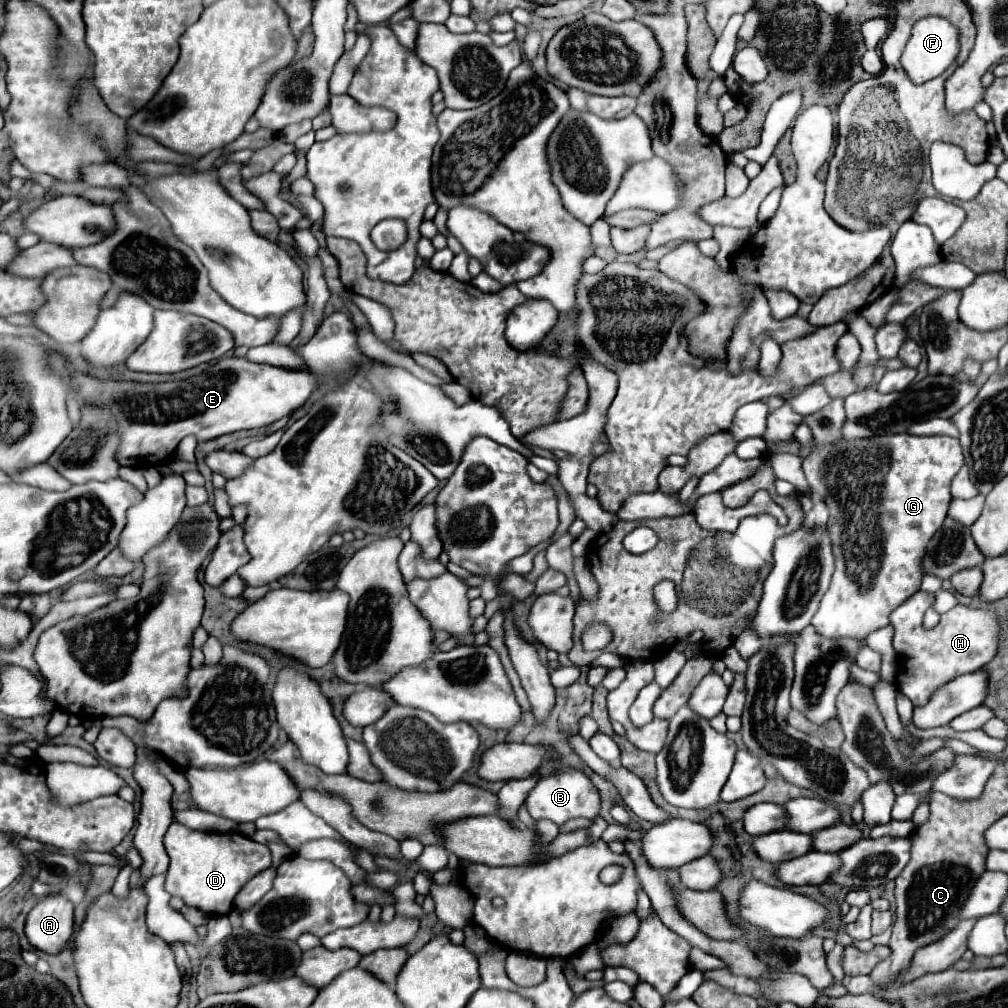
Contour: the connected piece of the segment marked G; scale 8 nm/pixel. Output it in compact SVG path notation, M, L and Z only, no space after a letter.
M888 434L858 440L842 440L838 446L826 446L826 450L812 448L804 458L804 474L812 492L820 494L828 508L828 530L834 542L836 572L824 598L820 600L818 614L810 620L816 634L824 638L866 638L870 632L888 626L890 614L904 600L908 600L922 580L922 554L926 542L942 526L950 496L950 482L958 474L964 462L958 438L950 436L912 436L912 434Z

